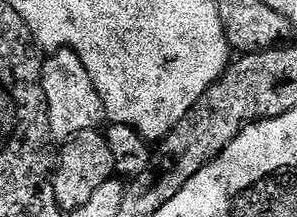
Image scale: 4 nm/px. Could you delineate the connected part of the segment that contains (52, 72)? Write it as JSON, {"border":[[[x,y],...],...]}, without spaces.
{"border":[[[63,48],[45,59],[42,84],[44,96],[48,100],[50,135],[54,137],[55,143],[62,144],[80,132],[99,129],[107,121],[100,92],[96,92],[96,85],[92,84],[88,68],[84,68],[75,50]]]}

